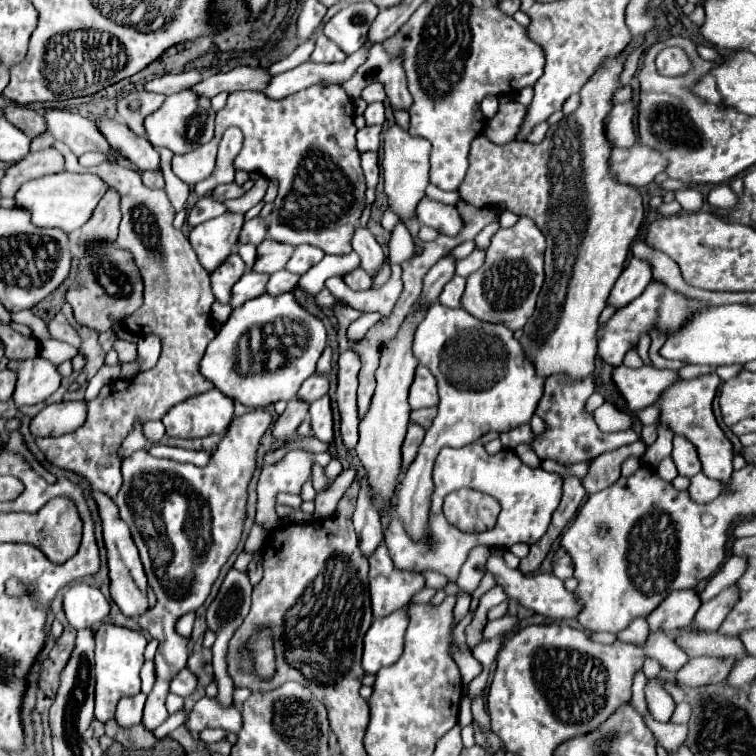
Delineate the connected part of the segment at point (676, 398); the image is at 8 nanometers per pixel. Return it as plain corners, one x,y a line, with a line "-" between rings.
706,374
694,380
678,380
674,386
670,386
662,394
662,398
658,400
658,406
660,406
660,422
668,424
676,434
686,436
696,446
700,462
704,462
702,472
712,480
720,480
724,486
722,494
728,494
732,472
734,472
732,468
734,448
732,448
732,442
722,432
722,428
718,426
714,410
712,410
712,400
716,396
718,386
720,386
718,374

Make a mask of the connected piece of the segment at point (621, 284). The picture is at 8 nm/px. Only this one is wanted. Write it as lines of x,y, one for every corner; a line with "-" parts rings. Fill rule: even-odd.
632,258
624,268
624,272
620,274
620,278
616,280
614,288
610,290
606,306
612,306
618,310
630,304
634,298
638,298
638,294
642,294
642,290
648,286
650,280
652,280
650,264
638,258

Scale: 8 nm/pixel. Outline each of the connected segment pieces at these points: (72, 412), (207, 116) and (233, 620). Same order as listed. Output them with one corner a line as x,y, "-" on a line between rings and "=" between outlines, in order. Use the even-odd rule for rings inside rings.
58,402
42,408
30,422
32,436
62,436
76,430
86,420
84,402
=
186,88
182,92
170,94
164,104
146,116
146,138
156,146
156,148
168,148
174,154
186,154
194,148
212,140
214,136
214,116
216,112
210,108
210,98
194,94
194,90
=
230,570
228,574
226,574
226,578
224,578
224,584
222,584
222,588
220,588
220,592
218,592
218,596
216,596
216,600
210,604
210,608
208,608
208,614
206,614
206,620
208,620
208,628
212,628
214,632
216,632
216,642
214,642
214,646
212,646
212,652
214,652
214,660
212,660
212,664
214,664
214,678
216,678
216,684
218,684
218,702
222,704
222,706
230,706
232,704
232,694
234,694
234,682
232,682
232,678
228,676
228,672
226,672
226,666
228,666
228,662
226,662
226,654
228,654
228,642
230,642
230,638
232,638
232,634
236,632
236,628
242,624
242,620
246,618
246,614
248,614
248,610
250,610
250,594
252,594
252,584
248,582
248,574
242,574
242,572
238,572
238,570

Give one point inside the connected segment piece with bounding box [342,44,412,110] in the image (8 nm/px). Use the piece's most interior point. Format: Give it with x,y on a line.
382,66

